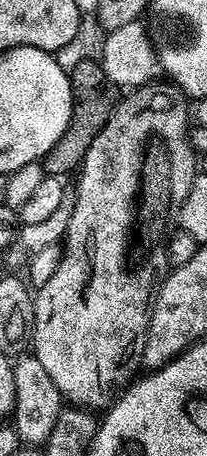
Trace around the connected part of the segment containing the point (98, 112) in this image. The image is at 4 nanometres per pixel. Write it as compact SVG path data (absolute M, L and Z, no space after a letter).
M95 60L79 62L79 66L69 72L69 85L73 87L73 109L67 122L67 130L63 130L59 142L55 142L55 146L51 146L51 150L43 158L44 171L48 175L62 178L68 177L68 172L76 173L80 169L91 142L95 142L107 118L111 118L113 107L119 99L117 85L110 82L100 63Z

